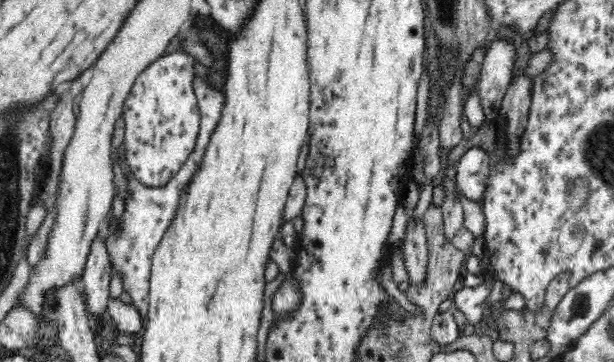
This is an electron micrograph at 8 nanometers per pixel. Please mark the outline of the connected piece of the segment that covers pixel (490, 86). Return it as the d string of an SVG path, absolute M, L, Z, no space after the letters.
M496 39L486 52L477 92L486 122L495 118L499 112L504 94L514 76L516 52L516 44Z

